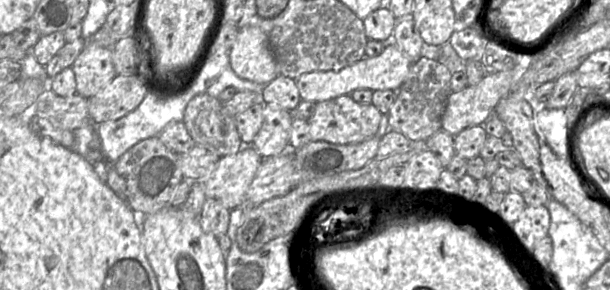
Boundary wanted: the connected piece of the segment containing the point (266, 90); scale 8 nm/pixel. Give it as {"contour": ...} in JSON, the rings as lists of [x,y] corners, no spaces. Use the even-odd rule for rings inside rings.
{"contour":[[[282,75],[263,87],[260,98],[265,105],[276,105],[288,111],[295,110],[301,102],[295,80]]]}

